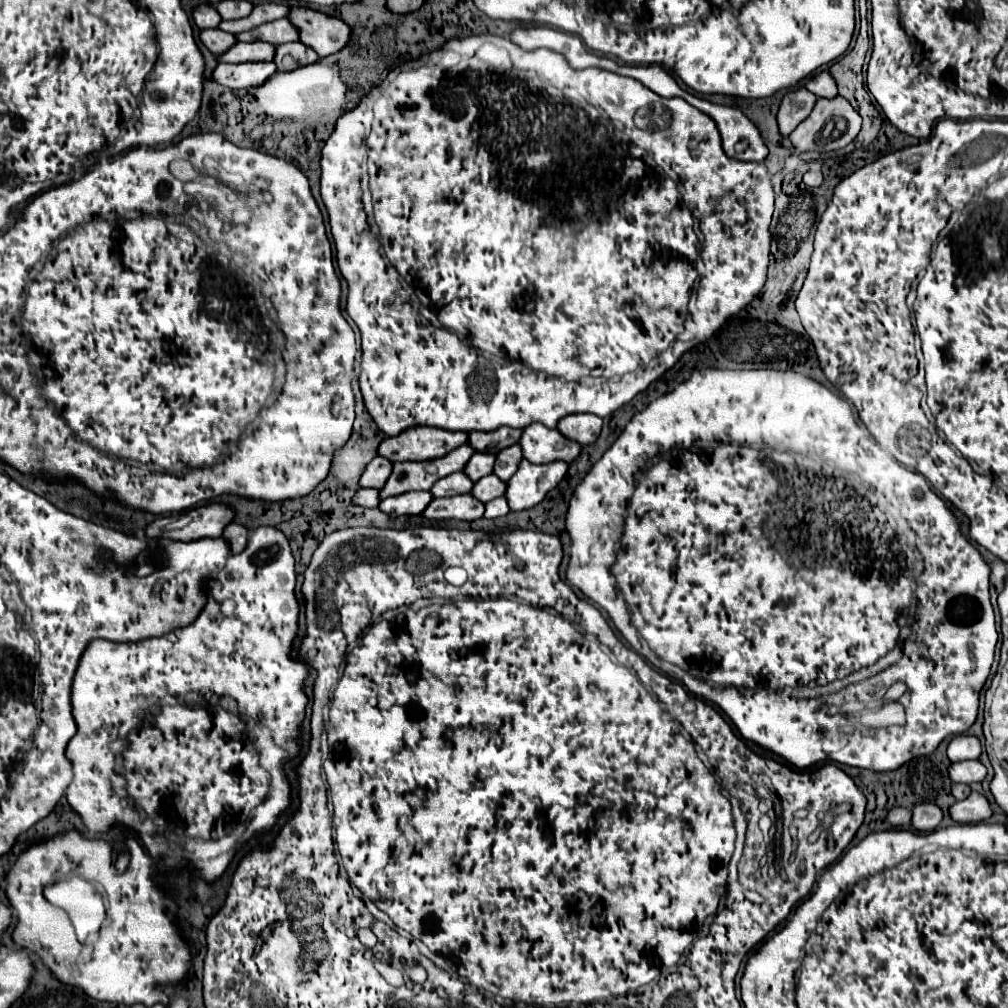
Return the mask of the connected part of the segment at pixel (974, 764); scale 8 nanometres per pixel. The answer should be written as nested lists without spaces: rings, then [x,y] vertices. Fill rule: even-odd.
[[[959,761],[949,767],[949,777],[953,783],[975,783],[983,781],[987,775],[987,767],[981,761]]]

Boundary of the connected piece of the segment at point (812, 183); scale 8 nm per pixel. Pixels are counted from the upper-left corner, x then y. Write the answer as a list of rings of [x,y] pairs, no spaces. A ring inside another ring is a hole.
[[[808,170],[803,175],[802,181],[808,189],[818,187],[823,182],[823,174],[821,171]]]

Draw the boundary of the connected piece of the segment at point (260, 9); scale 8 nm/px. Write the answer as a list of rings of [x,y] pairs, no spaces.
[[[257,3],[249,17],[235,19],[235,21],[221,21],[219,29],[229,31],[229,33],[251,31],[251,29],[255,29],[267,21],[277,21],[279,17],[287,17],[289,11],[291,11],[291,7],[285,3]]]

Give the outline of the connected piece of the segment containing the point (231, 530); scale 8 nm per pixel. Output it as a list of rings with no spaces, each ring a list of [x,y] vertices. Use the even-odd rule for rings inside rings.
[[[229,523],[223,531],[223,537],[231,543],[233,553],[241,553],[247,547],[247,541],[249,541],[249,529],[239,525],[239,523]]]

